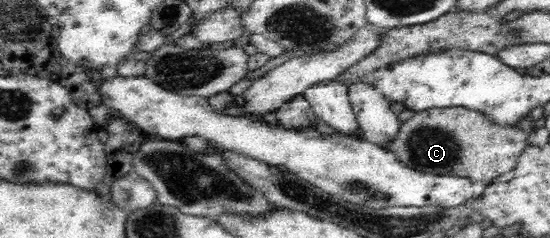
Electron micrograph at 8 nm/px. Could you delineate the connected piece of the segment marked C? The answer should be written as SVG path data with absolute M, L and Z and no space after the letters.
M447 107L442 109L428 109L416 112L413 117L401 122L394 139L386 143L385 149L404 165L418 171L420 174L456 175L470 179L478 188L490 186L494 179L509 173L518 163L518 157L528 146L528 137L532 132L532 119L530 115L522 119L516 127L500 127L492 125L483 118L481 113L466 109L465 107Z

